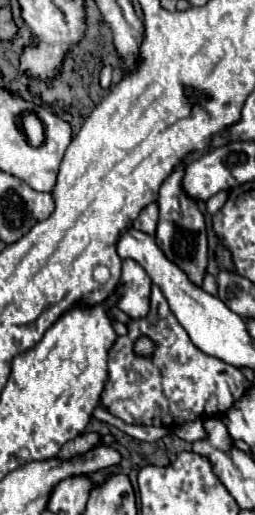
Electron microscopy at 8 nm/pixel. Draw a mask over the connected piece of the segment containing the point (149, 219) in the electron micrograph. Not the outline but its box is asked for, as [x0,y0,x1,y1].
[133,203,159,235]

